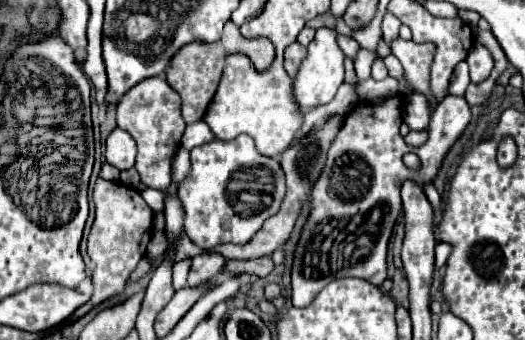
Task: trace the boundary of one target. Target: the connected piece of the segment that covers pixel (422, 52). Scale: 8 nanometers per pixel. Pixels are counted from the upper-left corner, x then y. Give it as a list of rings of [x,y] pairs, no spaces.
[[[396,39],[392,43],[392,53],[404,67],[402,81],[406,81],[414,93],[422,93],[428,99],[432,113],[440,103],[434,93],[430,93],[430,61],[434,59],[434,45]]]

